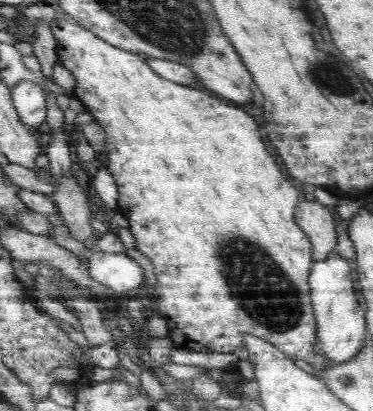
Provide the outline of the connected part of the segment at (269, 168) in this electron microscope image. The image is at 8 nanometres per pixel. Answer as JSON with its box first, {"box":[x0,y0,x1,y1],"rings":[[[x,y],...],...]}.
{"box":[49,21,322,373],"rings":[[[78,21],[74,23],[49,23],[56,41],[58,41],[57,57],[66,69],[76,78],[73,96],[80,100],[90,112],[94,121],[98,122],[106,134],[105,147],[108,149],[108,171],[113,175],[119,193],[118,207],[115,210],[128,218],[128,228],[136,238],[136,251],[146,255],[152,261],[156,285],[150,291],[145,288],[140,291],[148,299],[147,309],[152,316],[162,317],[167,325],[169,338],[176,349],[188,350],[196,353],[244,353],[244,344],[238,341],[238,331],[254,331],[254,335],[262,335],[262,339],[270,339],[270,343],[278,343],[282,351],[296,363],[308,368],[311,372],[322,373],[321,357],[316,352],[314,331],[314,309],[310,307],[310,289],[308,289],[308,275],[314,265],[311,257],[311,242],[294,221],[298,206],[298,191],[292,183],[288,182],[280,172],[276,161],[270,157],[260,131],[258,123],[244,113],[244,110],[226,103],[220,103],[216,97],[210,97],[206,91],[190,89],[190,86],[164,81],[148,69],[144,57],[134,55],[134,51],[116,47],[104,41],[100,36],[94,35],[89,28],[82,27]]]}

